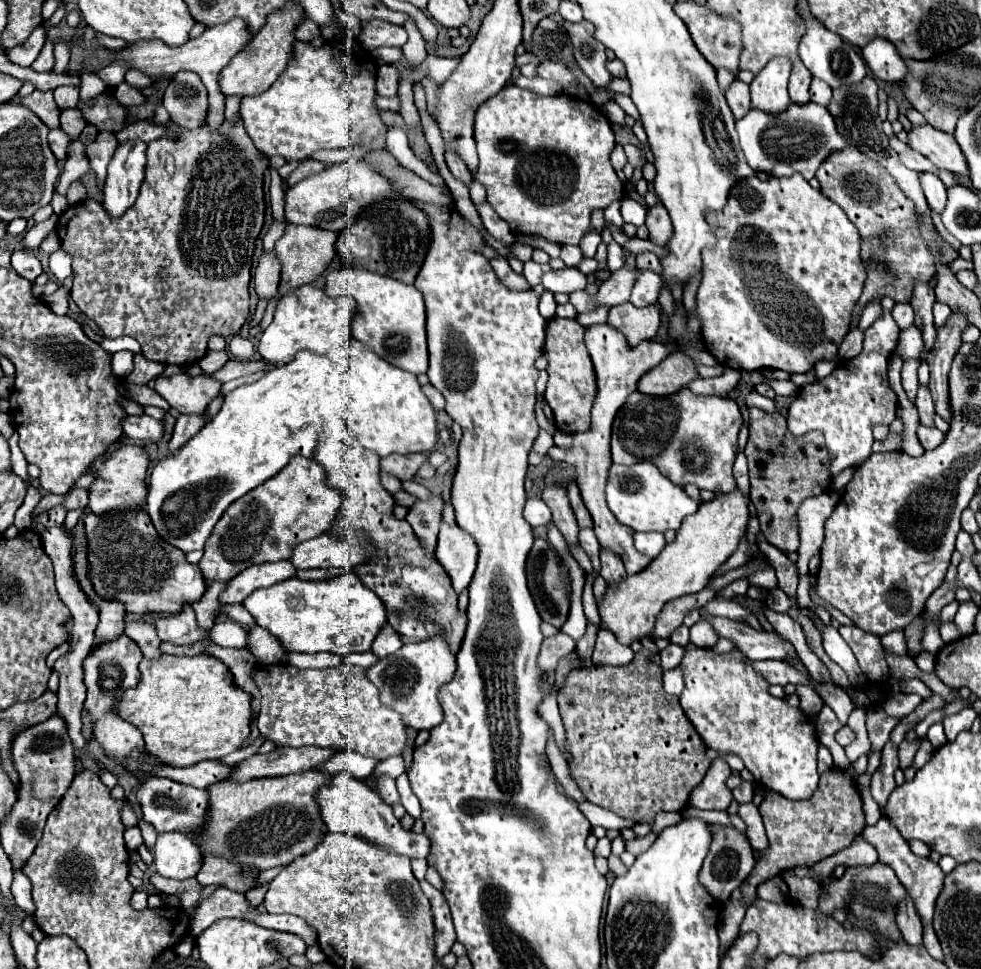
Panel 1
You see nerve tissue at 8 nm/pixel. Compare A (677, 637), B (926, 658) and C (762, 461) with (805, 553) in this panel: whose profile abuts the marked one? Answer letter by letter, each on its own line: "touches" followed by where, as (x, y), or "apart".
A: apart
B: apart
C: touches (796, 515)

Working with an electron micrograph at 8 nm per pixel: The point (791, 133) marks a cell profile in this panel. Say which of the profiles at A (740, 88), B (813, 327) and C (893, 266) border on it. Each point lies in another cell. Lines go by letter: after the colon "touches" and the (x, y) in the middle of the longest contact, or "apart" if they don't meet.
A: touches (744, 115)
B: touches (791, 175)
C: touches (826, 157)

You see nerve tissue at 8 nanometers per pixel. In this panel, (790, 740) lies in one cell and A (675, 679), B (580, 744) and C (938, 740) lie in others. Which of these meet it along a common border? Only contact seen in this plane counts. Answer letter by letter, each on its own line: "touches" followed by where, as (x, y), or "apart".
A: touches (683, 680)
B: touches (692, 723)
C: apart

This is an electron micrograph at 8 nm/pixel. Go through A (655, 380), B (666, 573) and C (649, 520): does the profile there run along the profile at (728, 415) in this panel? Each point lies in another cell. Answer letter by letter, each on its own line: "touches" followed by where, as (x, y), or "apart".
A: touches (661, 395)
B: touches (725, 493)
C: touches (657, 469)

